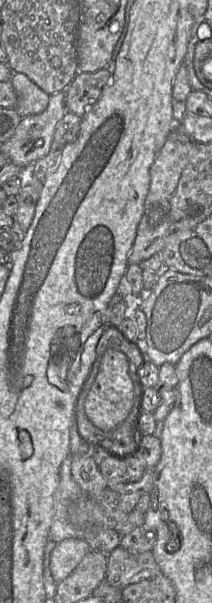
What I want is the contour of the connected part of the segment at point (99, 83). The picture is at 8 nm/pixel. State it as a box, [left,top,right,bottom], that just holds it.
[65,68,111,118]

